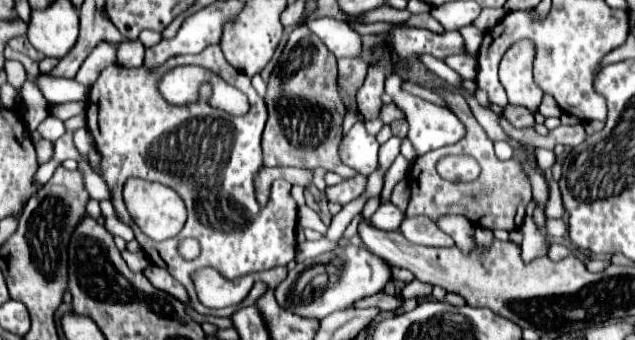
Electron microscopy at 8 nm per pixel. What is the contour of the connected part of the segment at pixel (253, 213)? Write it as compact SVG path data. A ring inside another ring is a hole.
M207 46L201 54L195 56L173 56L169 58L161 68L157 68L155 72L147 72L145 68L123 68L119 64L107 66L101 76L97 78L97 82L91 86L89 90L89 98L87 98L87 128L93 134L95 140L95 148L101 154L101 178L107 182L109 192L111 192L111 202L115 208L115 214L119 220L123 220L125 224L129 224L135 232L135 238L141 246L141 250L145 250L147 258L155 264L161 266L165 270L171 272L171 276L183 284L183 288L189 294L189 302L193 306L193 310L197 310L199 314L213 314L213 316L231 316L237 308L223 308L223 310L211 310L205 308L203 304L199 304L193 282L191 282L191 272L195 272L195 268L203 268L203 266L213 266L217 268L223 276L243 276L249 272L259 272L259 270L269 270L275 266L287 266L293 258L295 258L295 224L297 224L297 204L291 198L291 184L287 180L275 180L273 182L273 194L269 198L269 204L263 208L257 204L255 200L255 188L253 188L253 176L257 174L257 170L263 168L263 160L261 160L261 134L263 134L263 126L267 120L267 106L265 102L257 96L257 92L251 86L251 78L245 74L239 74L223 56L221 48L215 46ZM187 64L199 64L203 68L209 68L213 72L217 72L225 82L229 82L231 86L239 88L241 92L247 94L249 102L251 102L251 110L245 116L229 116L223 110L215 110L213 106L207 104L207 96L203 94L197 102L187 104L187 106L175 106L169 104L161 94L159 94L159 80L163 78L163 74L171 68L177 66L187 66ZM127 178L145 178L149 182L163 182L165 186L173 188L185 202L187 206L187 222L179 234L179 238L173 240L165 240L165 242L153 242L151 238L147 238L137 226L135 222L129 220L129 214L125 210L123 204L123 182ZM183 238L197 238L201 244L201 256L195 260L183 260L177 254L177 244Z

